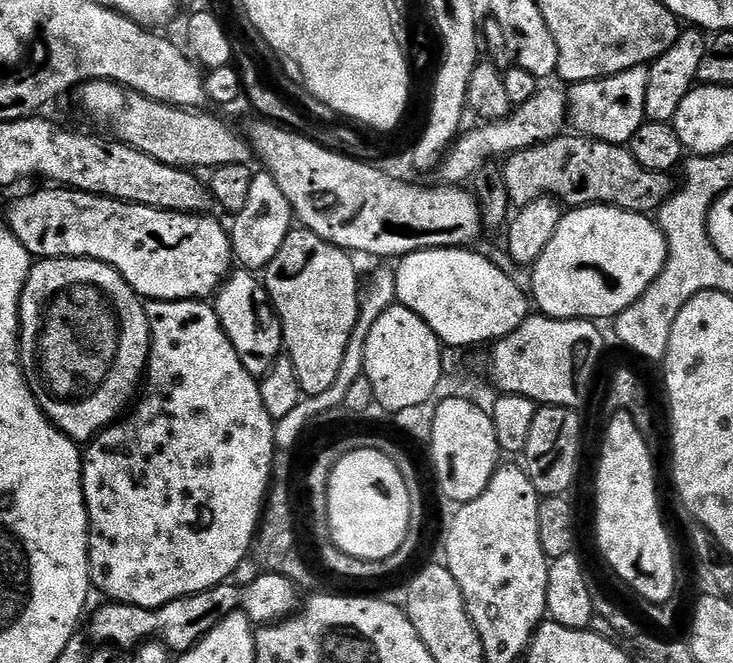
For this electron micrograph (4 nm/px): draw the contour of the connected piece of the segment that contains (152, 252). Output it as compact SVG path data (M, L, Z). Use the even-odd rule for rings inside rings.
M48 186L45 192L32 192L14 201L6 223L34 258L97 260L108 264L145 301L207 301L220 291L234 264L229 229L208 215L167 212L161 208L113 200L111 196L98 196L94 192L78 192L68 186Z

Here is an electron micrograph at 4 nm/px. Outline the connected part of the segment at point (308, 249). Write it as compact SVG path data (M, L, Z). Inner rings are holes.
M293 230L282 242L282 250L263 269L262 283L281 322L283 351L293 363L305 397L330 390L334 378L338 378L346 346L350 346L362 299L362 280L356 277L352 260L343 248L318 238L318 234Z

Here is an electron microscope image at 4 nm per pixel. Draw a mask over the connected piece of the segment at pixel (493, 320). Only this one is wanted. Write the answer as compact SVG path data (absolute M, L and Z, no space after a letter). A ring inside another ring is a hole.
M465 246L416 251L401 257L394 268L397 303L418 314L445 347L464 348L501 340L513 333L530 315L530 300L525 289L523 292L498 265L472 250Z

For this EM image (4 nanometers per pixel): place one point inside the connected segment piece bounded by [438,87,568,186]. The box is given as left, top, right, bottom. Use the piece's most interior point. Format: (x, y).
(539, 120)

